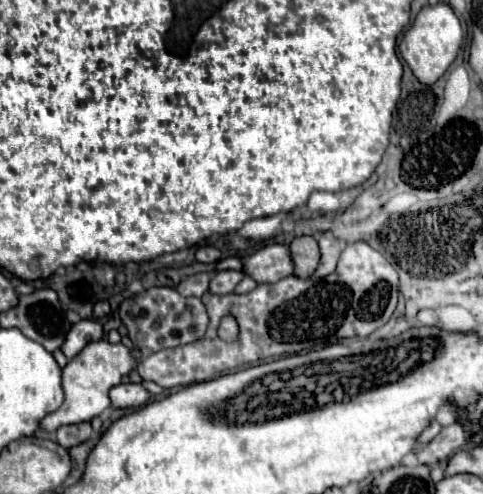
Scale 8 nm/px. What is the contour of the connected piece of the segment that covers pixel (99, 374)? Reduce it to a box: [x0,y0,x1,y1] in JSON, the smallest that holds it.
[41,339,137,433]

